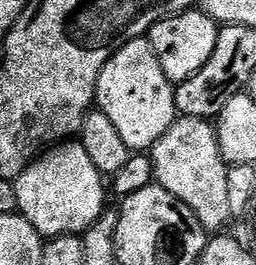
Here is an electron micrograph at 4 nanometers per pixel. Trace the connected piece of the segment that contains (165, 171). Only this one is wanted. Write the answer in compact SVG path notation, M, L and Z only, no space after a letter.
M178 116L172 127L153 144L151 156L154 182L171 191L175 199L187 203L206 231L221 231L230 224L231 202L227 192L230 166L221 154L213 121Z

